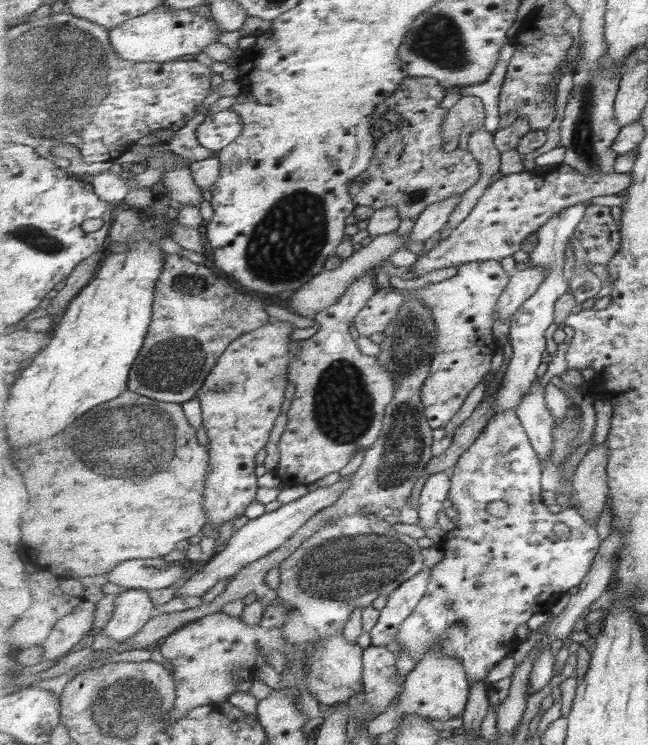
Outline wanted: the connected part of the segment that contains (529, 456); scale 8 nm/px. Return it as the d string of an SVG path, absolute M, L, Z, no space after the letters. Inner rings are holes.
M516 409L502 410L502 413L492 417L487 423L483 434L479 436L473 443L473 446L459 459L459 462L457 462L457 465L450 473L452 487L450 488L449 500L454 504L453 507L459 513L457 517L458 525L454 531L447 533L449 540L441 544L441 549L444 551L445 557L432 568L427 592L418 608L405 620L405 623L403 623L400 634L398 634L396 638L396 644L399 644L402 649L405 649L410 654L410 657L416 660L416 664L426 655L427 651L434 650L435 647L441 647L444 655L449 655L463 661L467 674L469 675L468 679L472 683L473 681L486 679L491 670L493 670L503 658L511 656L511 654L517 650L517 646L521 643L517 640L517 628L519 628L519 626L527 624L527 622L531 620L531 616L535 616L535 614L549 614L553 604L555 604L563 594L567 594L573 586L578 587L583 582L583 579L589 574L594 564L595 557L599 554L602 541L599 532L597 532L597 528L591 526L591 523L583 518L575 507L569 508L567 511L553 514L553 512L549 510L548 504L544 504L544 500L542 500L542 493L544 492L542 487L542 459L530 441L530 436L526 428L522 425L522 420L518 417ZM499 500L503 500L503 502L509 504L509 515L503 516L503 518L499 518L499 516L489 516L489 514L487 514L487 504ZM557 522L563 522L570 529L572 536L566 540L557 538L557 534L555 534L555 524L557 524Z

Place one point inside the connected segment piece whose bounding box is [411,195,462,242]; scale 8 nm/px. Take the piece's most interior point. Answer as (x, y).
(437, 215)

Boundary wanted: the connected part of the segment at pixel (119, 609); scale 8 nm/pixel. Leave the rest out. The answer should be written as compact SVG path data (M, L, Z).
M127 589L118 597L112 620L101 630L112 639L110 645L133 638L147 622L161 615L145 589Z

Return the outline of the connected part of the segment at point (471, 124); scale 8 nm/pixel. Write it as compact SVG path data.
M462 96L448 109L443 121L443 140L459 140L461 131L473 134L475 130L485 126L485 106L477 96Z

